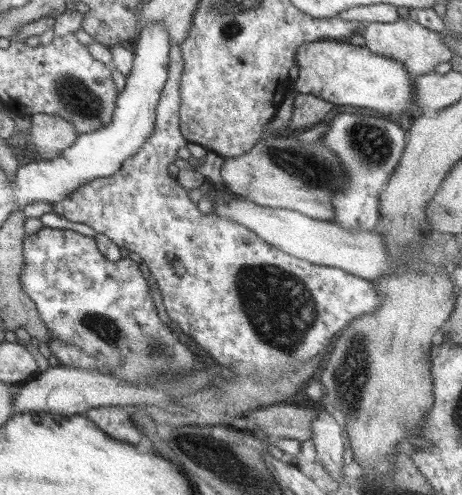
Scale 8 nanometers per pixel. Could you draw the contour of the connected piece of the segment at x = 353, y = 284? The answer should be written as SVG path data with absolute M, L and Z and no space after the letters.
M180 44L173 45L173 50L170 52L170 71L169 80L166 82L166 88L162 90L162 97L158 101L157 107L157 128L151 134L150 139L145 145L129 160L122 164L122 168L115 173L114 176L98 178L97 181L93 180L89 183L82 185L73 193L70 193L65 199L52 202L57 215L62 215L71 221L77 223L85 223L95 229L98 233L104 233L115 243L119 248L125 247L131 253L137 253L142 259L142 263L147 265L149 275L153 278L153 282L157 286L158 295L161 300L161 306L167 320L173 323L186 333L190 335L203 350L209 353L210 357L217 361L219 368L227 367L236 375L256 375L260 373L259 377L263 381L278 381L294 371L296 367L302 365L306 361L317 357L325 351L325 348L331 343L331 337L337 332L341 332L346 328L351 321L358 320L363 317L365 313L377 311L379 305L383 305L383 298L379 296L379 289L375 287L374 283L367 281L365 278L355 277L355 274L347 273L346 270L337 269L334 266L315 265L311 262L293 257L291 254L285 253L283 250L277 249L272 246L270 242L266 242L262 237L259 237L254 230L249 229L247 226L241 225L239 222L233 221L231 218L226 218L210 212L209 215L201 213L197 209L197 205L189 199L187 191L183 189L183 185L177 183L171 175L169 175L169 163L173 163L177 157L177 151L181 147L187 145L188 139L182 133L181 128L181 85L182 85L182 72L185 71L185 65L182 58Z

